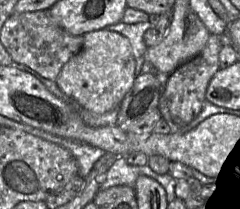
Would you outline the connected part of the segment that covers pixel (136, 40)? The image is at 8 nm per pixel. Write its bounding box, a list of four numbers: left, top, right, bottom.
[106,16,156,76]

